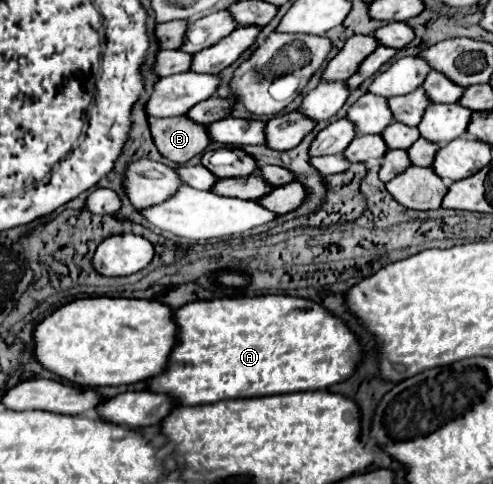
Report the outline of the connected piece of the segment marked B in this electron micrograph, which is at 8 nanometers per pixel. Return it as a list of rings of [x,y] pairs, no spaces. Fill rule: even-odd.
[[[186,115],[170,117],[170,119],[152,119],[150,129],[158,151],[168,161],[180,165],[204,153],[206,147],[212,143],[208,139],[208,127],[196,125]]]

